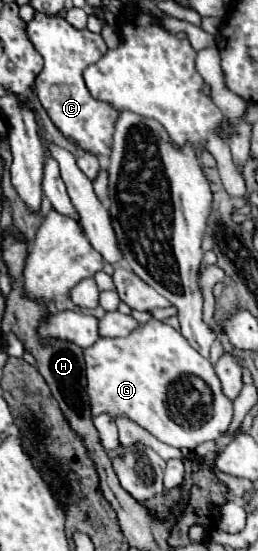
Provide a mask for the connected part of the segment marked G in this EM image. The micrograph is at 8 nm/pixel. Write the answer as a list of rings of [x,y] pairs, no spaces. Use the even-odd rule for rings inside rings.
[[[150,319],[146,323],[138,323],[138,327],[126,337],[98,339],[92,347],[84,349],[84,359],[92,415],[100,415],[104,411],[110,415],[126,415],[150,431],[158,441],[172,447],[198,447],[204,441],[216,439],[228,429],[232,419],[232,401],[222,395],[214,367],[208,359],[198,355],[198,351],[194,351],[186,339],[182,339],[182,333],[172,329],[168,323]],[[206,411],[212,411],[210,415],[216,421],[206,423]]]

